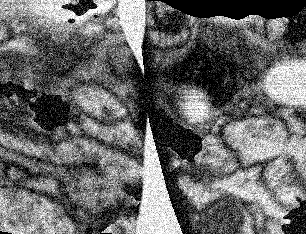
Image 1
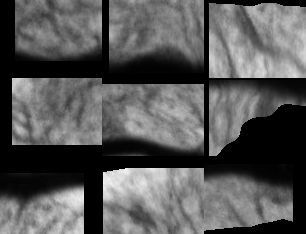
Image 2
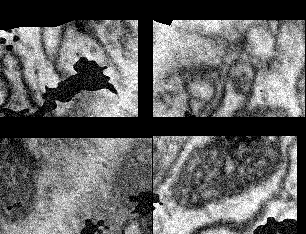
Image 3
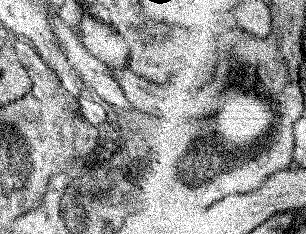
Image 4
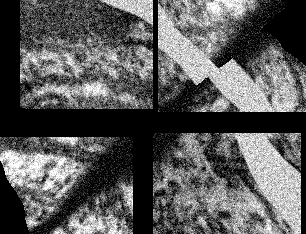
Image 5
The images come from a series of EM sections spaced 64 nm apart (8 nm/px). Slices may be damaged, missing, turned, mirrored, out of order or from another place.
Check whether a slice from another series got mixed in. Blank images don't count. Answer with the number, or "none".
5

